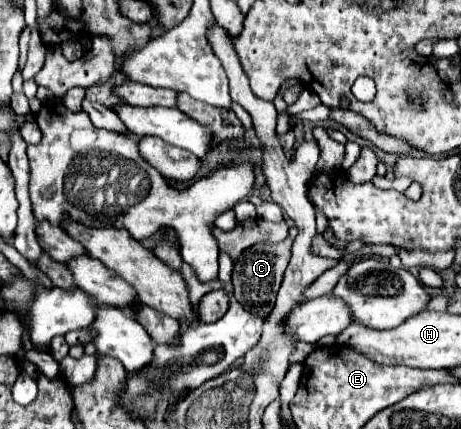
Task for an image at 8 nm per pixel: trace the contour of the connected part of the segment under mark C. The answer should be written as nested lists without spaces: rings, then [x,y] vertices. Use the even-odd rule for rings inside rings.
[[[291,238],[279,244],[257,244],[245,250],[245,254],[241,254],[239,262],[233,266],[233,294],[237,302],[245,306],[245,310],[261,316],[267,316],[273,310],[275,296],[283,280],[283,272],[291,258],[291,244],[293,244]]]

